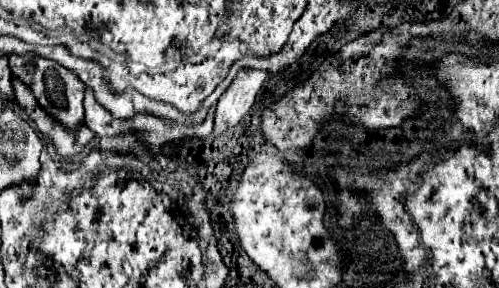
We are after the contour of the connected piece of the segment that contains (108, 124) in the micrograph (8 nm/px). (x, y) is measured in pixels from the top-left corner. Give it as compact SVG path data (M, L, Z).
M86 90L84 108L86 108L84 124L98 136L116 136L116 134L128 134L128 132L138 134L138 130L130 130L130 126L134 126L134 120L114 120L110 112L102 110L102 106L94 100L90 90Z

